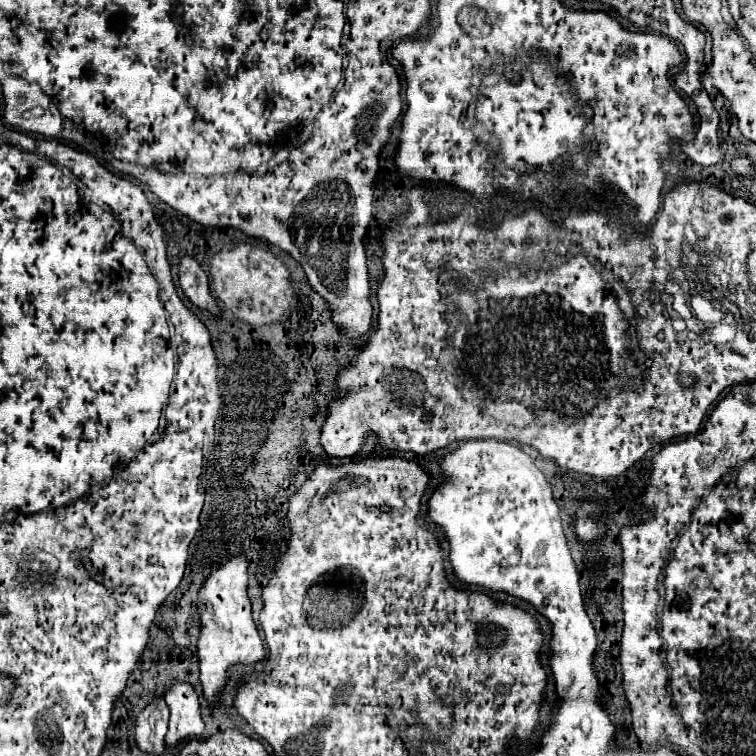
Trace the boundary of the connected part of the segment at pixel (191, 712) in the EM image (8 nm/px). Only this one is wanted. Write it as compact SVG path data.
M173 680L173 684L165 692L165 700L171 710L165 744L171 748L181 740L199 738L205 730L205 724L201 720L201 706L193 684L185 680Z

